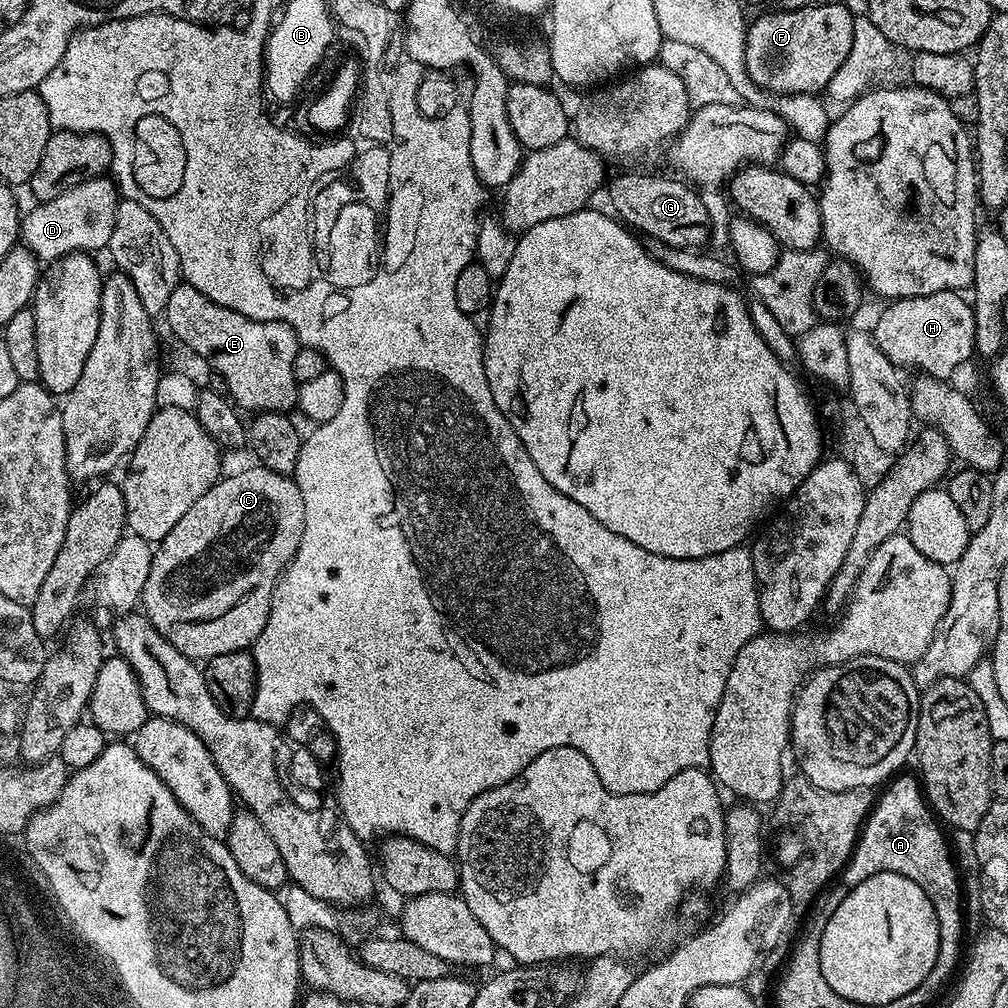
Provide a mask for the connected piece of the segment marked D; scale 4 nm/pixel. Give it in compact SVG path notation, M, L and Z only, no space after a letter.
M103 176L98 179L88 179L86 182L79 183L78 186L71 187L70 190L66 190L65 194L60 194L58 198L45 200L35 205L36 208L29 213L26 212L21 217L19 235L21 243L42 262L54 261L68 253L103 251L107 249L110 236L114 232L119 201L119 189L111 177Z

